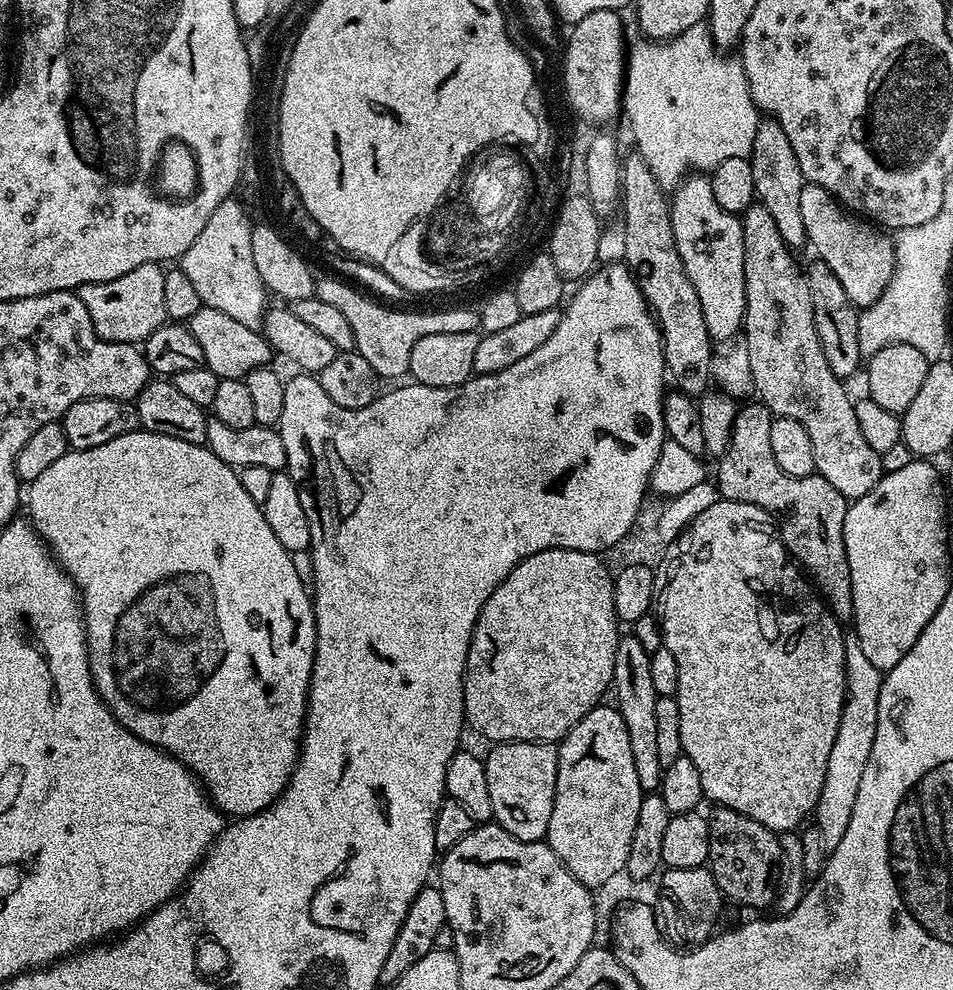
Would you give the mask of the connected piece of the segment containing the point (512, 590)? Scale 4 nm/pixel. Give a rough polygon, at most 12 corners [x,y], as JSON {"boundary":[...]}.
{"boundary":[[595,552],[530,554],[486,598],[464,718],[559,742],[622,635]]}

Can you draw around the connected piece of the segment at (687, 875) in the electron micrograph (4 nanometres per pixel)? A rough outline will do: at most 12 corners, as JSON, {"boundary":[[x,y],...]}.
{"boundary":[[707,867],[670,868],[654,900],[664,939],[705,944],[720,916]]}

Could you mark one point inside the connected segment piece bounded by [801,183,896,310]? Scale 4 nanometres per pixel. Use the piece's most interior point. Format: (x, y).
(863, 259)

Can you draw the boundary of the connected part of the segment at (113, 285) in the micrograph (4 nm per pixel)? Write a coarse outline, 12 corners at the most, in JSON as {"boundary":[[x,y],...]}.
{"boundary":[[165,269],[80,285],[102,340],[139,345],[168,320]]}

